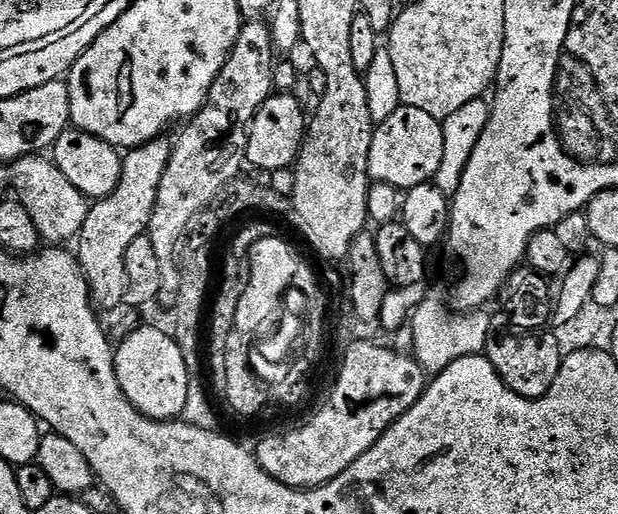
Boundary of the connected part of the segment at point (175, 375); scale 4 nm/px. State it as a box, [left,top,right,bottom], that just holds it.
[114,326,188,422]

